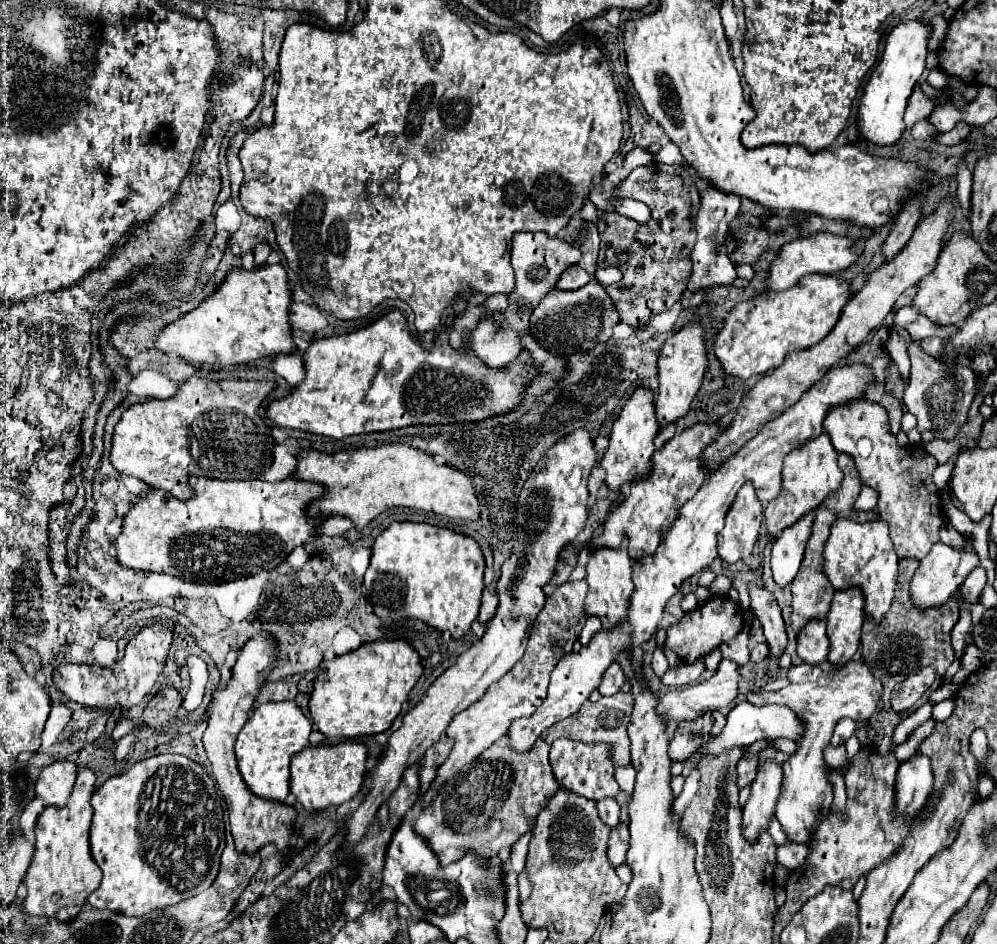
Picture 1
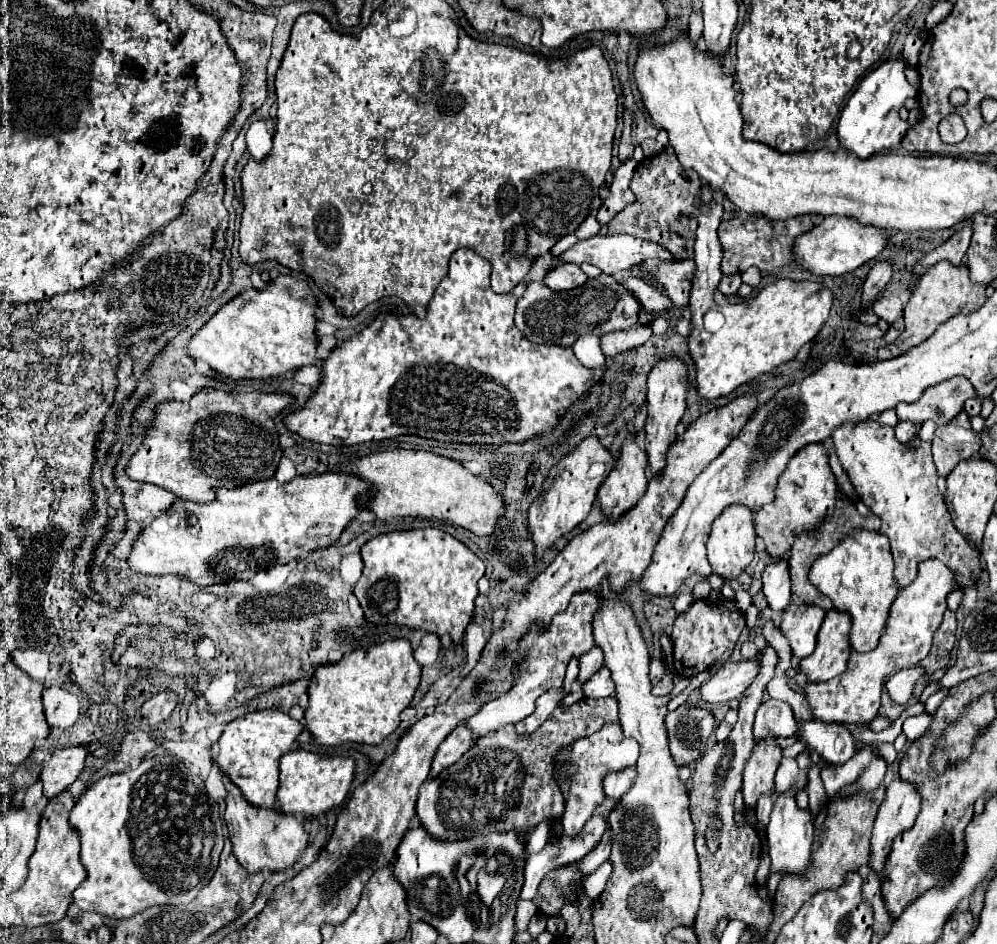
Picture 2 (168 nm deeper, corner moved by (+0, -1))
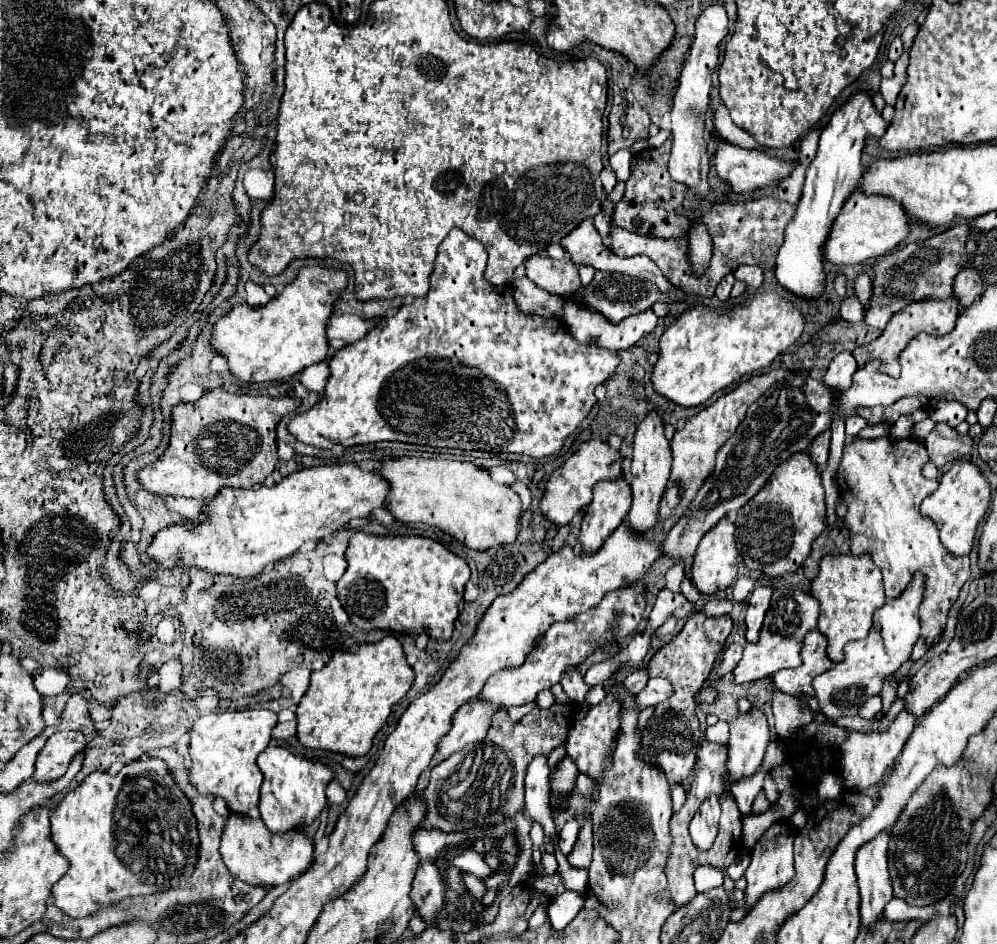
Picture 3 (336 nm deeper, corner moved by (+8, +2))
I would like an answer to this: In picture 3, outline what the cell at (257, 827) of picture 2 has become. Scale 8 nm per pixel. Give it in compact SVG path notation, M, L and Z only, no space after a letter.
M229 810L229 818L221 836L221 856L235 878L247 884L277 886L297 878L303 870L307 870L313 860L313 842L301 830L271 832L265 828L261 818L253 820L245 814Z

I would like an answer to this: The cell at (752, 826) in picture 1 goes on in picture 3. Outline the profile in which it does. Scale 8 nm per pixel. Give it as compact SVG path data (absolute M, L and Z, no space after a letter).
M753 708L753 714L739 714L729 722L729 726L729 776L733 780L753 776L761 770L771 738L765 714L759 708Z

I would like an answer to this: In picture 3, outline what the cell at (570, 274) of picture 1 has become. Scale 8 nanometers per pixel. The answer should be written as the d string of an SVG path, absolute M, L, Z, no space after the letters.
M531 256L525 262L527 278L551 294L569 296L571 290L581 286L577 266L569 260L553 260L549 256Z

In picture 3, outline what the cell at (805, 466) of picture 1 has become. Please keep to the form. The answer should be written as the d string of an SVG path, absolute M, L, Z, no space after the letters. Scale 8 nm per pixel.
M807 452L793 454L789 462L781 462L781 466L777 466L777 470L773 472L773 478L769 478L769 482L765 484L765 490L761 490L761 494L757 494L753 502L747 502L739 510L735 520L735 526L737 526L735 540L747 568L761 570L767 576L795 572L803 564L803 560L809 556L813 540L825 530L825 512L827 508L825 508L825 490L821 484L821 472L817 464L809 458L809 454Z

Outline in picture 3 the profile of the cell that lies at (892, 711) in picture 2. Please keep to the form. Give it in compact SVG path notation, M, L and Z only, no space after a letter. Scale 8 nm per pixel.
M895 672L895 674L891 674L891 676L885 678L881 694L879 694L881 700L883 700L883 714L887 714L887 710L891 708L891 704L897 700L897 686L905 678L907 678L907 674L903 674L903 672Z

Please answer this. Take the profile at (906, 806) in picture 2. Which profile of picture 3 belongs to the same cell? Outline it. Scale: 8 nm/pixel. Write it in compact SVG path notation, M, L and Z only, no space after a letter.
M883 830L871 842L865 842L857 850L855 872L861 894L863 926L871 926L875 920L879 920L883 908L893 898L891 876L887 870L887 846L889 830Z

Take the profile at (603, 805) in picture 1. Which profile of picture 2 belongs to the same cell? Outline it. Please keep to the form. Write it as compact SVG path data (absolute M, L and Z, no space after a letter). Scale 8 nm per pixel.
M593 815L577 837L571 837L571 839L561 837L555 843L549 843L539 853L529 855L527 865L525 865L525 885L521 891L521 899L533 899L537 895L537 889L543 877L551 869L583 859L599 843L605 829L607 829L607 817Z

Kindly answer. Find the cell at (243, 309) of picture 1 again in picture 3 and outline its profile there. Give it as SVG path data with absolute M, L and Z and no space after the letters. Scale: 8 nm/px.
M321 266L301 268L297 278L291 284L287 284L285 290L281 294L277 294L275 298L271 298L267 304L257 306L257 308L253 308L249 304L237 304L231 308L229 314L219 318L217 324L213 326L211 348L227 360L229 372L241 382L247 382L247 384L279 382L279 380L291 378L291 376L299 374L303 368L317 364L317 362L323 362L327 358L325 324L327 324L327 318L331 316L333 302L335 302L339 290L345 288L345 284L347 284L345 272L327 270Z

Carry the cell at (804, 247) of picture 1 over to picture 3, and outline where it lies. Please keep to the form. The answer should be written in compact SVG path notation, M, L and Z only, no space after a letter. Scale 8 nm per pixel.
M857 190L845 200L841 214L833 220L829 238L823 244L823 258L837 266L859 264L863 260L871 260L893 250L907 238L907 234L909 234L907 216L893 198L865 196Z

